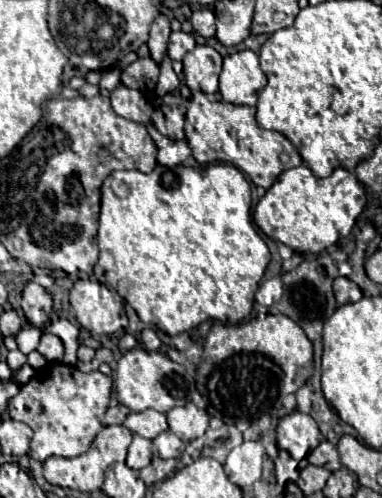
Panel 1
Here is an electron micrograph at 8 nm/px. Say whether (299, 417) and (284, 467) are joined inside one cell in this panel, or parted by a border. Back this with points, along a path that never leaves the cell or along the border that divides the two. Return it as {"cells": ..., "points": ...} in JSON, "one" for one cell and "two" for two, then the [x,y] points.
{"cells":"two","points":[[280,450],[286,450],[295,460],[298,460],[302,463]]}

